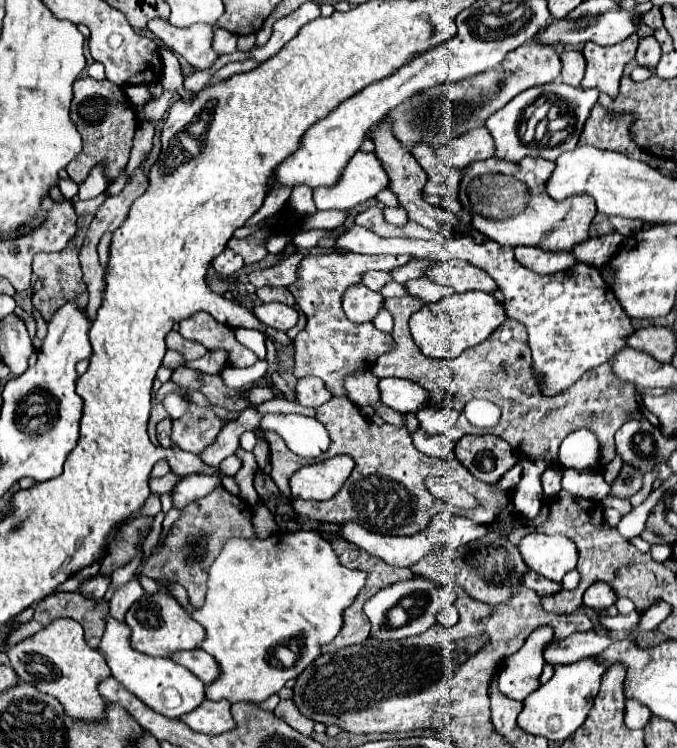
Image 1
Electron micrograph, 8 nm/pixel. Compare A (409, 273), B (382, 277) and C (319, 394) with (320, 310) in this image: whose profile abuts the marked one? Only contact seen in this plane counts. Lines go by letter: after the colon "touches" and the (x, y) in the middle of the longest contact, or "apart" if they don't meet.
A: touches (401, 265)
B: touches (372, 270)
C: touches (321, 380)

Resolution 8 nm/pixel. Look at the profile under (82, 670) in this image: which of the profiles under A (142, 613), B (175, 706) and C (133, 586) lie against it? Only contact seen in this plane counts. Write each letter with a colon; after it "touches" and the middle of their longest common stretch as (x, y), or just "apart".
A: apart
B: touches (105, 661)
C: apart

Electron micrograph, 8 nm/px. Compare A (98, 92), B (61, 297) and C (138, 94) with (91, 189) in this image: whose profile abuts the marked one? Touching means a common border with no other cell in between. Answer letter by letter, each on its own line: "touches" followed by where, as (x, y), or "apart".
A: touches (103, 173)
B: touches (93, 197)
C: apart

